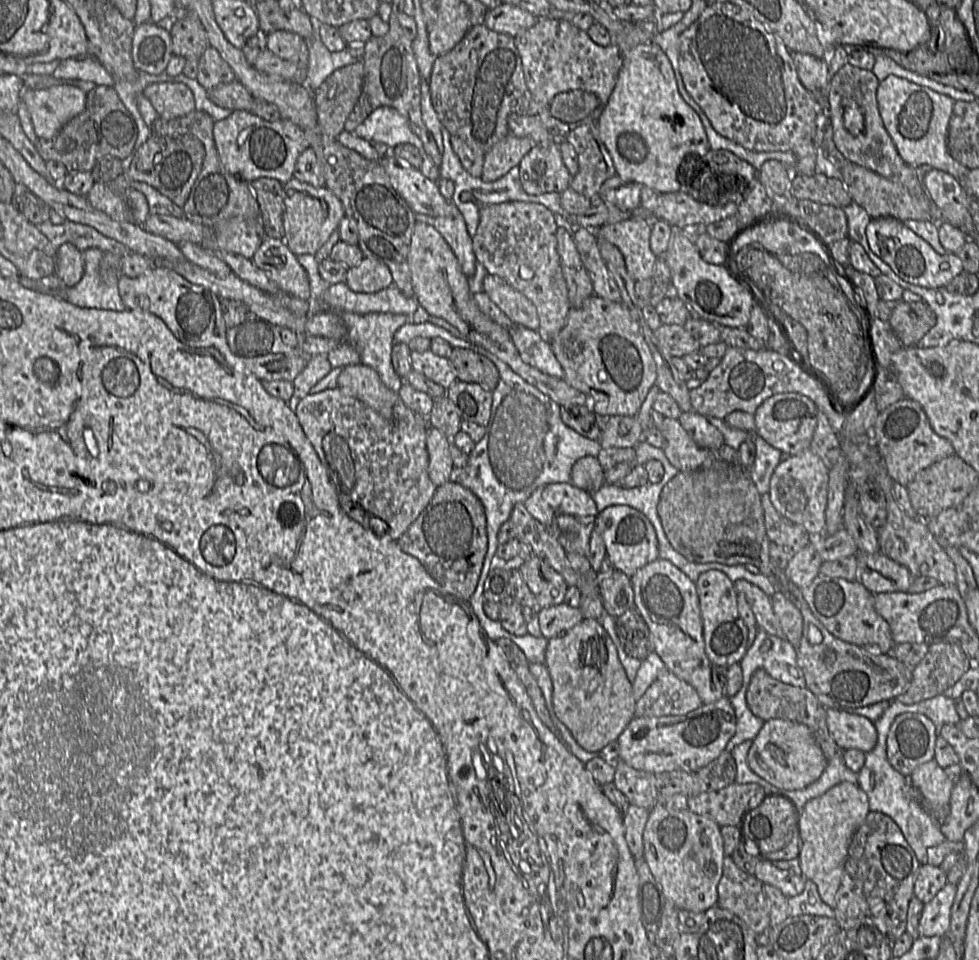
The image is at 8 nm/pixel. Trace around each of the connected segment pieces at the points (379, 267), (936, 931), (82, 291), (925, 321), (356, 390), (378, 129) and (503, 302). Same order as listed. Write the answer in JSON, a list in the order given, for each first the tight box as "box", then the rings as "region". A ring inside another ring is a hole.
[{"box":[345,258,393,293],"region":[[[363,258],[357,266],[348,268],[345,283],[354,292],[376,293],[392,284],[393,279],[385,264]]]},{"box":[920,883,956,936],"region":[[[947,883],[928,903],[924,903],[920,921],[920,936],[945,936],[950,929],[950,913],[956,895],[956,885]]]},{"box":[65,248,124,311],"region":[[[90,248],[82,252],[84,273],[81,280],[65,292],[65,300],[80,308],[124,311],[120,298],[118,280],[115,276],[105,282],[100,275],[103,252]]]},{"box":[888,301,937,347],"region":[[[924,301],[900,302],[888,323],[903,347],[915,346],[936,324],[937,317]]]},{"box":[338,363,399,419],"region":[[[362,363],[343,368],[338,377],[338,388],[378,412],[386,419],[393,419],[393,408],[399,396],[389,389],[379,374]]]},{"box":[353,106,425,151],"region":[[[388,106],[375,109],[357,126],[353,134],[369,142],[384,143],[391,149],[398,144],[408,143],[418,151],[425,151],[406,119],[396,109]]]},{"box":[483,274,539,331],"region":[[[486,274],[483,292],[514,324],[534,331],[538,329],[539,318],[535,306],[504,279]]]}]

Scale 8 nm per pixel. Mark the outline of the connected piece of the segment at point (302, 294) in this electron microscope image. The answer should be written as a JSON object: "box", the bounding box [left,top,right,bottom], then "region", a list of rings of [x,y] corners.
{"box":[252,238,309,300],"region":[[[264,238],[252,261],[277,284],[280,291],[302,300],[309,299],[308,275],[283,240]]]}

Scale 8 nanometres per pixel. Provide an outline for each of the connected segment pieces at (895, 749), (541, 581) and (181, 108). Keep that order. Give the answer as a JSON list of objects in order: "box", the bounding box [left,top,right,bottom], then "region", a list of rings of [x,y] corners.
[{"box":[886,713,938,776],"region":[[[904,713],[895,718],[886,739],[887,759],[903,776],[934,759],[938,729],[923,714]]]},{"box":[518,556,568,609],"region":[[[533,556],[528,561],[518,562],[518,571],[535,596],[539,609],[563,603],[568,585],[547,561]]]},{"box":[142,82,195,119],"region":[[[160,82],[148,85],[142,93],[162,119],[185,116],[195,110],[192,91],[183,83]]]}]

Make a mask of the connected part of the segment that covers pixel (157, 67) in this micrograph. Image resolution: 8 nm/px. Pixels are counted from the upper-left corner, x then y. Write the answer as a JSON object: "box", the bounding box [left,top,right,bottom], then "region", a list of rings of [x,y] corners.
{"box":[131,21,172,75],"region":[[[151,21],[135,27],[131,57],[137,71],[153,75],[163,74],[172,56],[169,31]]]}

